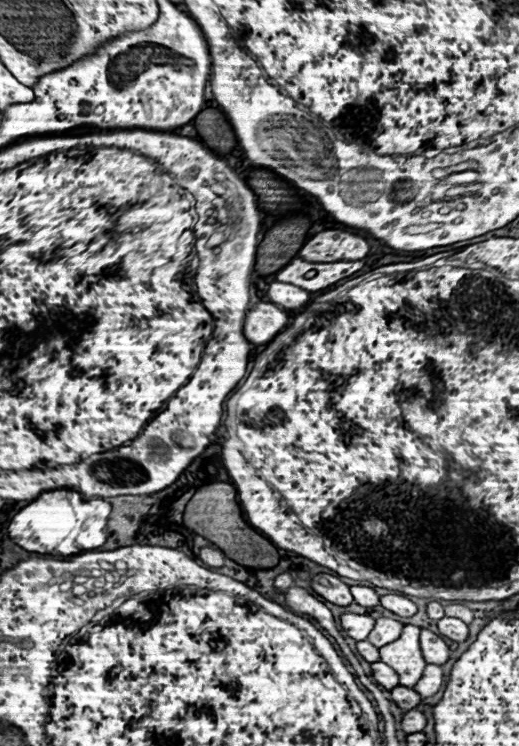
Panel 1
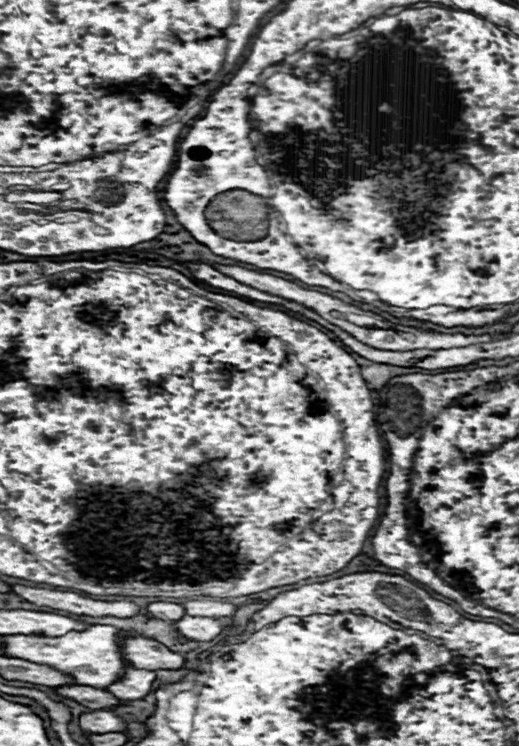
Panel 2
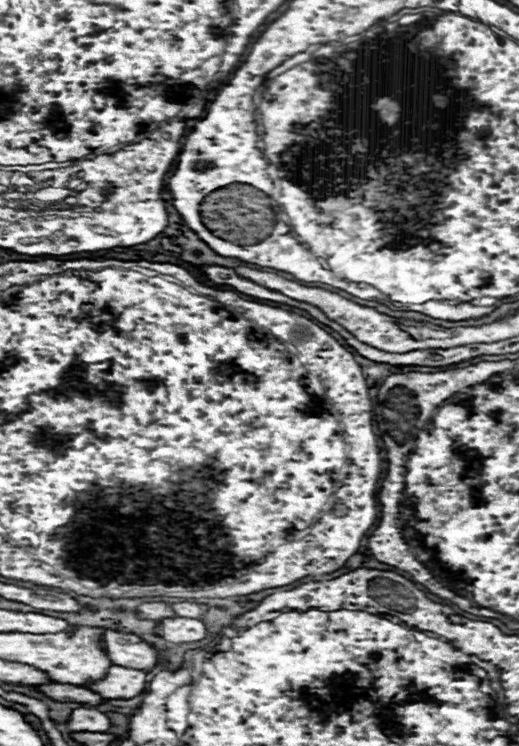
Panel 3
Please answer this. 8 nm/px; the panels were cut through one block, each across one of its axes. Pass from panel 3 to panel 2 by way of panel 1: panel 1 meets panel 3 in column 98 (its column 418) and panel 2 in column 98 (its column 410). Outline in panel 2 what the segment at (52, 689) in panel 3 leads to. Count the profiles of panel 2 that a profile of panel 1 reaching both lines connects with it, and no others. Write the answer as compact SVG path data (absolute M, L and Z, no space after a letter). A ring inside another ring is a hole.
M58 686L58 688L54 688L54 692L62 698L76 700L78 704L82 704L86 708L110 708L120 702L114 696L110 696L110 692L92 688L92 686Z

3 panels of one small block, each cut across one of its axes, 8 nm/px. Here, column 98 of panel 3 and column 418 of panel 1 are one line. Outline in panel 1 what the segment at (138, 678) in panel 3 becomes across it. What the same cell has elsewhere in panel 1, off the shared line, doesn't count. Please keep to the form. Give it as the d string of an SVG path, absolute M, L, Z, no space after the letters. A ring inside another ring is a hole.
M428 664L424 668L424 674L422 678L418 680L418 684L414 686L414 690L420 694L420 698L428 698L432 694L436 694L440 690L444 682L444 674L442 674L442 666L436 666L436 664Z

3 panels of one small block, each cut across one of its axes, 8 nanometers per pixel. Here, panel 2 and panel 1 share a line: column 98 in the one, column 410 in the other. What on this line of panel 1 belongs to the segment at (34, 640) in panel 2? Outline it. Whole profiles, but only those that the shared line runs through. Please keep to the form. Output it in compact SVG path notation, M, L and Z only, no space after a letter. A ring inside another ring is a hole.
M408 624L402 628L398 640L380 648L380 660L384 664L390 664L398 672L400 684L406 688L412 688L420 680L422 668L426 666L418 644L418 632L418 626Z

